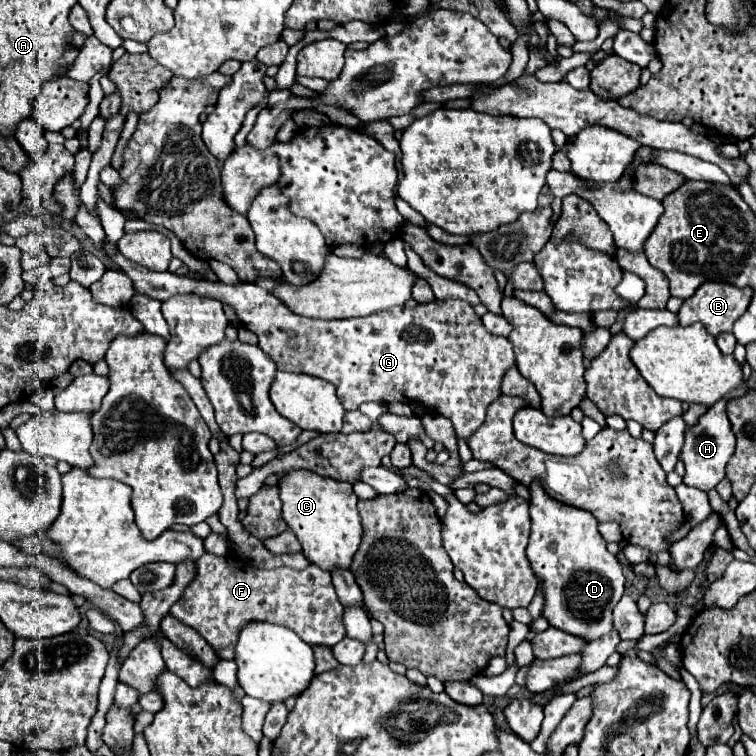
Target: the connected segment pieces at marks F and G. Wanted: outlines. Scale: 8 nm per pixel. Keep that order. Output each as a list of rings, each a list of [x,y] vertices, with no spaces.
[[[205,554],[197,560],[197,578],[171,606],[171,614],[195,628],[223,660],[235,658],[239,632],[249,622],[271,622],[291,628],[309,646],[335,646],[345,638],[343,606],[331,584],[331,574],[313,564],[303,570],[257,568],[235,556]]]
[[[107,238],[103,240],[103,250],[109,256],[111,262],[115,262],[131,280],[137,294],[155,298],[155,300],[167,300],[175,294],[183,292],[195,292],[205,296],[215,296],[217,300],[231,304],[237,310],[237,316],[245,324],[245,328],[253,330],[259,338],[259,348],[271,356],[277,364],[277,370],[283,372],[299,372],[323,378],[331,382],[337,388],[337,396],[345,410],[357,410],[363,402],[427,402],[423,404],[431,412],[437,412],[445,418],[449,418],[457,430],[459,438],[465,438],[475,432],[485,420],[487,406],[501,396],[501,378],[507,368],[515,366],[515,354],[513,344],[503,338],[495,336],[485,330],[481,324],[481,318],[475,314],[473,306],[465,300],[433,300],[429,304],[417,304],[415,308],[387,308],[383,312],[375,312],[371,316],[363,318],[347,318],[347,320],[317,320],[317,318],[305,318],[293,314],[285,304],[275,298],[271,292],[265,292],[263,288],[251,284],[251,282],[239,282],[239,286],[229,286],[223,282],[209,282],[209,280],[191,280],[185,276],[169,271],[153,272],[147,268],[127,260],[115,244],[111,244]]]

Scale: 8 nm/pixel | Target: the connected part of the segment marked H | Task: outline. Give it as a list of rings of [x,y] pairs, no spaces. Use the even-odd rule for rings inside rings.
[[[719,400],[709,408],[707,414],[699,418],[699,422],[685,432],[685,444],[681,450],[681,458],[685,464],[683,484],[699,488],[703,492],[713,490],[725,478],[725,466],[735,452],[735,434],[731,432],[731,424],[725,414],[725,402]]]

